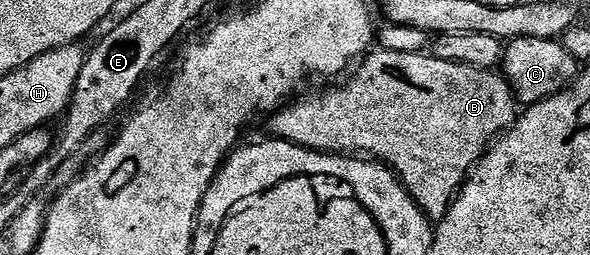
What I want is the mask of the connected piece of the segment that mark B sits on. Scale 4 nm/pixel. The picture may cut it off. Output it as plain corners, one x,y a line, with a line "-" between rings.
374,50
357,68
358,73
347,84
326,88
323,92
310,92
307,96
299,95
279,108
269,117
269,135
323,154
361,154
373,158
397,174
431,222
443,220
471,168
520,115
520,105
514,99
510,83
497,71
444,62
421,52
404,54

